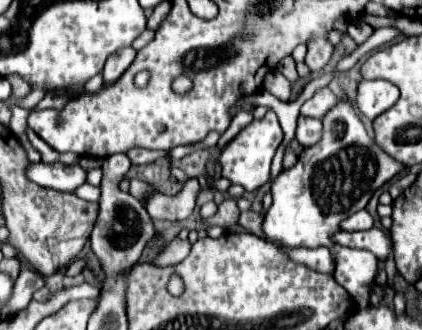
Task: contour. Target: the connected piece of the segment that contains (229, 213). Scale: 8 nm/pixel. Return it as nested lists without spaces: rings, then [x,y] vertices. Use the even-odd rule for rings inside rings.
[[[226,198],[226,200],[218,206],[216,216],[212,216],[208,222],[210,222],[210,224],[214,224],[214,226],[228,228],[228,226],[236,224],[238,214],[240,214],[240,210],[238,210],[238,206],[236,206],[236,200],[234,200],[234,198]]]

